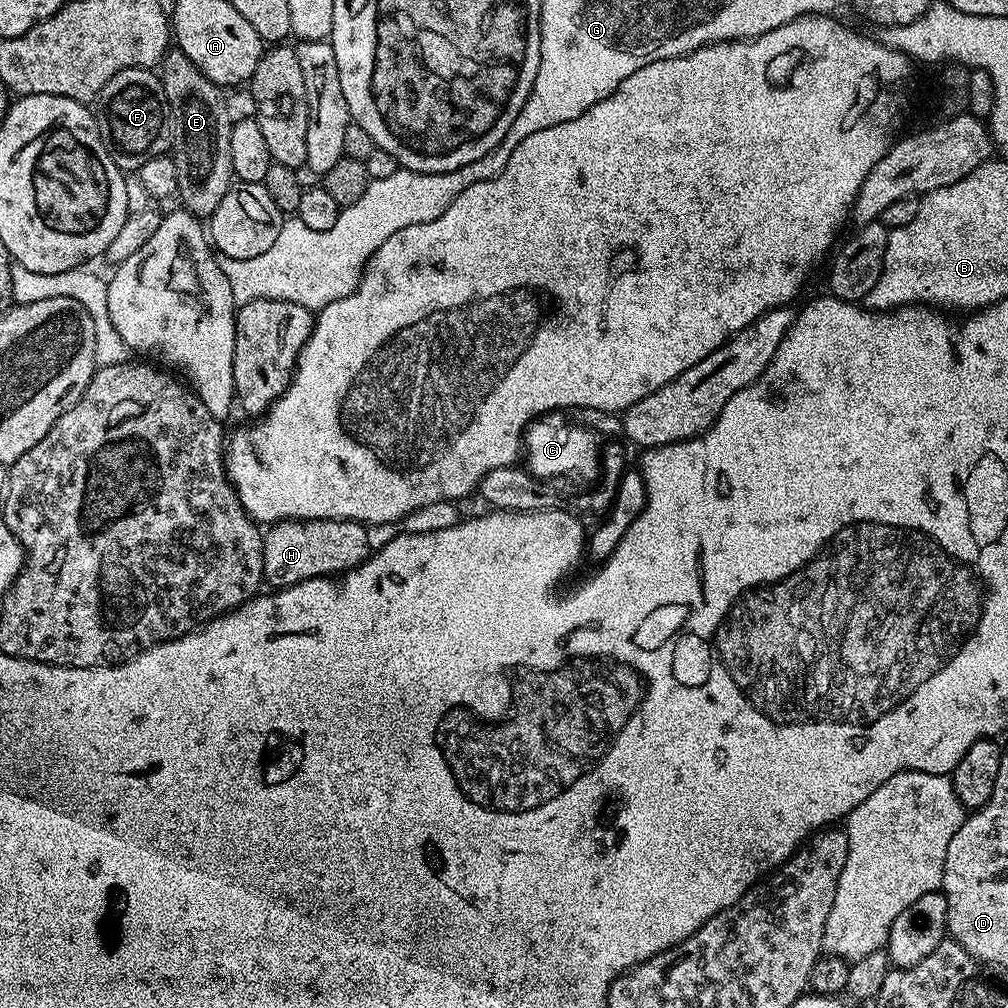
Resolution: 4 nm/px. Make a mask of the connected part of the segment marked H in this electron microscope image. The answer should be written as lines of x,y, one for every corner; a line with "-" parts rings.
314,520
311,522
281,522
263,533
264,578
272,590
289,588
319,576
334,576
356,568
370,555
369,529
356,520

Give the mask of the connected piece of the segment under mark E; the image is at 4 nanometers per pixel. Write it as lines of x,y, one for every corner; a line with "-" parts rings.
179,50
165,54
158,75
172,115
170,155
178,169
178,200
197,218
210,218
218,210
218,202
226,198
226,190
234,183
230,166
230,130
234,116
228,113
221,85
210,82
190,58

